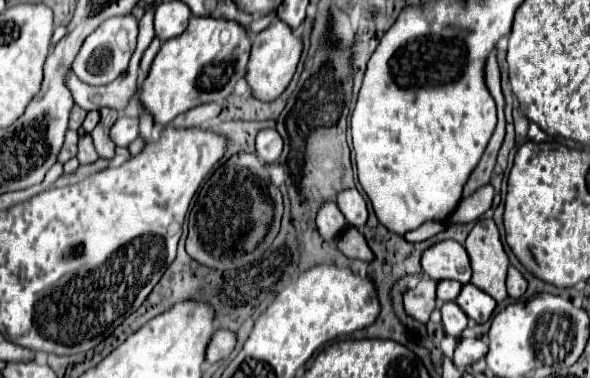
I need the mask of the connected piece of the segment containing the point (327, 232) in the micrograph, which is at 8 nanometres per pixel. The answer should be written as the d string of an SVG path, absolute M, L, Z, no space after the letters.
M325 201L325 205L319 207L317 227L319 227L321 237L323 237L327 243L333 243L335 237L347 227L347 221L345 221L345 217L343 217L343 213L339 211L339 207L337 207L335 201Z

